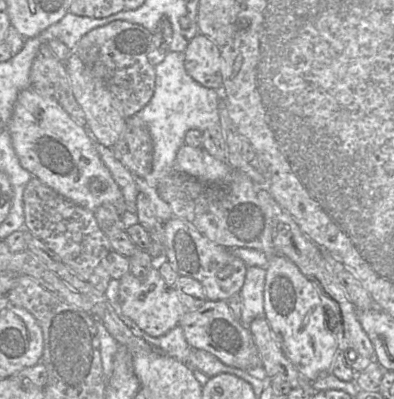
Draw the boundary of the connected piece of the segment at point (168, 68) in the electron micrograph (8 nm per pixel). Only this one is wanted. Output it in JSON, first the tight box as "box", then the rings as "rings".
{"box":[135,51,220,222],"rings":[[[169,51],[165,59],[155,66],[155,90],[151,100],[135,116],[148,126],[153,141],[152,171],[145,178],[136,177],[139,191],[150,202],[156,217],[166,222],[175,217],[171,207],[157,192],[157,183],[163,177],[176,171],[175,160],[178,150],[185,144],[185,135],[190,129],[203,131],[219,124],[220,90],[207,88],[196,82],[186,71],[184,54]]]}

